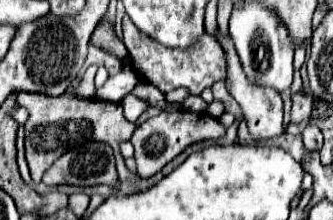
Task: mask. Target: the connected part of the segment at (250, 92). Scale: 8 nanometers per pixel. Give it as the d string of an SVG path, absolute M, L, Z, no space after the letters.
M222 34L216 36L218 42L222 44L222 48L226 50L226 56L228 56L228 80L226 80L226 86L230 90L230 94L234 96L234 100L240 104L242 112L244 112L244 120L248 124L248 130L250 130L250 136L254 140L268 140L268 138L274 138L274 136L280 136L284 132L282 128L282 114L284 114L284 102L280 98L278 92L274 92L274 88L258 88L254 84L250 84L242 72L242 66L240 66L240 60L236 56L236 50L234 50L234 44L230 38L224 38Z

